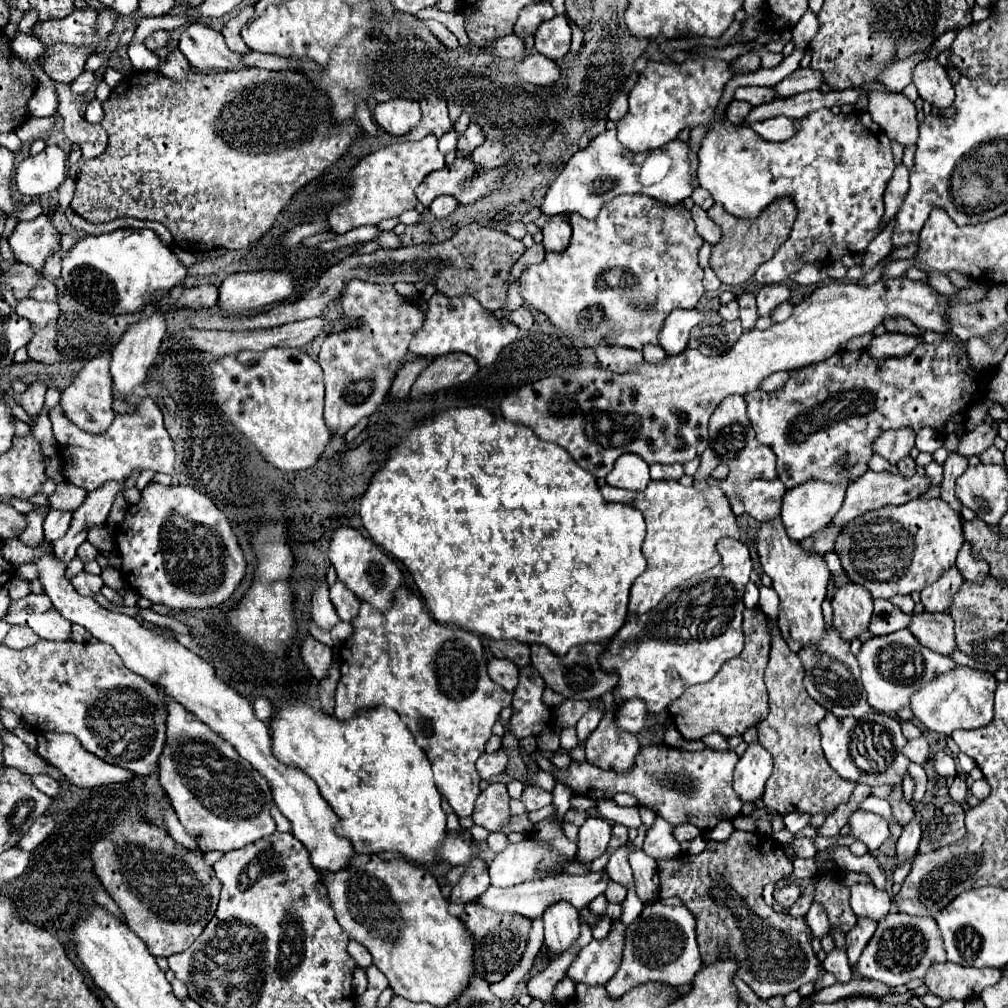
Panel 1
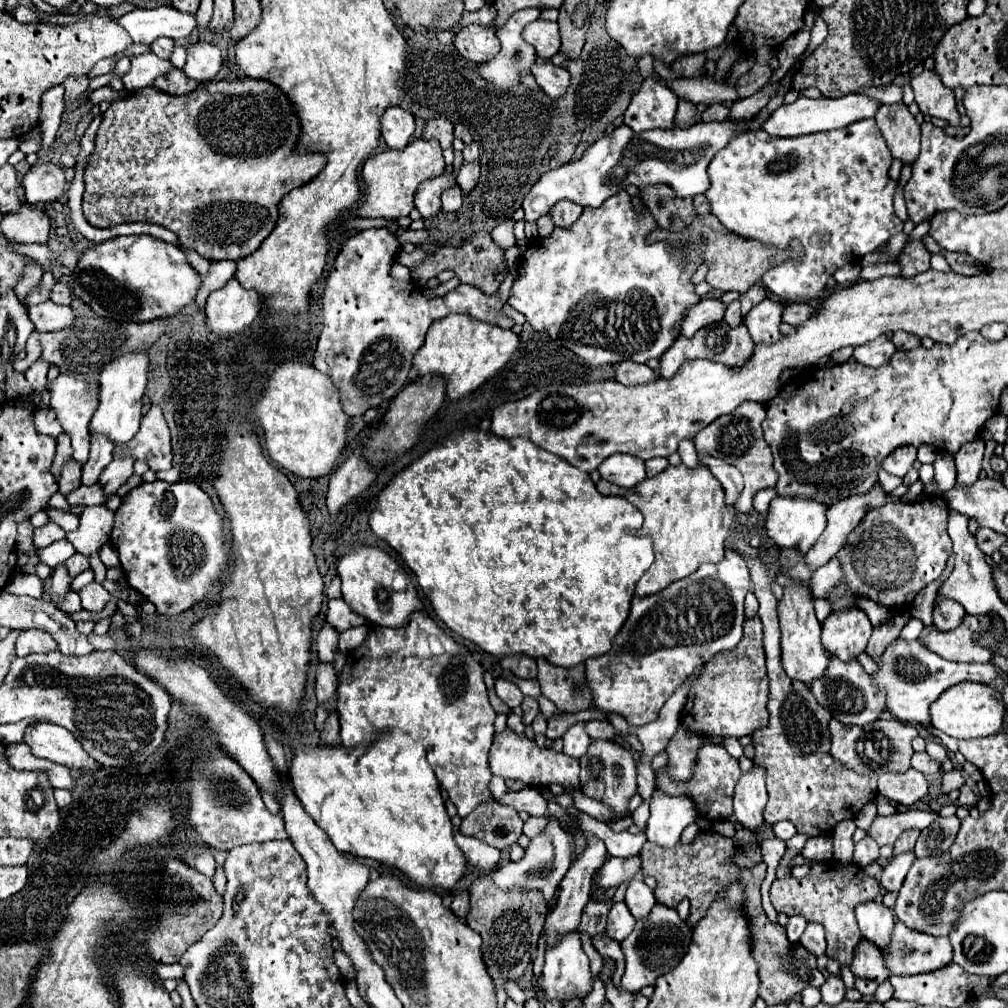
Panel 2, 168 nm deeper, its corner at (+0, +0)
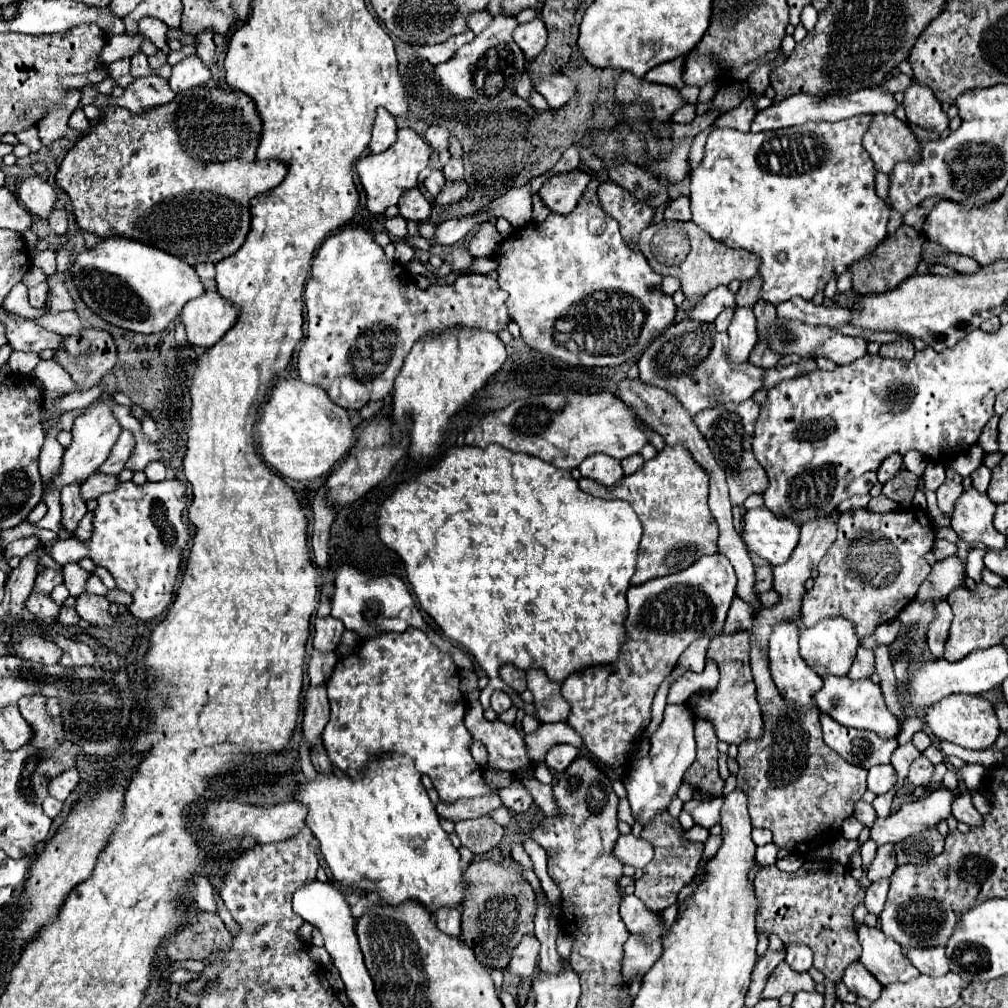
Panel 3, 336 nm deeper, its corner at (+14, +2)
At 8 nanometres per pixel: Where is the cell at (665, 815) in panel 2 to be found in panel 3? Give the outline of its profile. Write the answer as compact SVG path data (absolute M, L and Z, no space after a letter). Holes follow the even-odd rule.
M666 705L664 721L660 729L650 739L650 753L646 759L636 759L630 763L628 773L622 777L622 783L632 805L632 815L646 825L656 813L666 811L672 797L678 793L684 771L696 757L694 743L694 715L688 705Z

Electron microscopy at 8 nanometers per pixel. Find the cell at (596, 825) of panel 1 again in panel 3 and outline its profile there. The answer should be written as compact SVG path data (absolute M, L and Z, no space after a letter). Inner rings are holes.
M528 935L520 941L520 945L514 949L514 953L510 955L510 963L506 967L506 971L510 971L512 975L518 977L532 977L536 973L536 965L538 965L538 951L540 951L540 943L536 937Z

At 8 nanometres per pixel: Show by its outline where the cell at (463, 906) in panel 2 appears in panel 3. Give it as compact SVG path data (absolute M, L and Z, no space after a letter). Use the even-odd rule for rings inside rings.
M442 907L442 909L438 909L438 913L434 915L434 919L436 919L436 927L442 933L460 939L460 911L458 909L446 909L446 907Z

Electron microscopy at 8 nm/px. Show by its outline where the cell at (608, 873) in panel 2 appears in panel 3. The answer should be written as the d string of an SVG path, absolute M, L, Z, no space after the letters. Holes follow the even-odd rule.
M628 833L628 835L620 835L614 855L624 865L632 865L636 869L642 869L654 857L654 847L648 841L644 841L642 837L634 837L632 833Z

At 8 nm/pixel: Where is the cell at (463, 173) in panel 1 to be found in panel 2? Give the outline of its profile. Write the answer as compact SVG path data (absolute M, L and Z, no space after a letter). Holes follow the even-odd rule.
M442 173L438 177L432 177L424 183L420 183L414 203L416 203L416 209L422 213L424 219L440 213L440 209L442 209L440 207L440 195L448 187L456 187L456 177L448 175L448 173Z

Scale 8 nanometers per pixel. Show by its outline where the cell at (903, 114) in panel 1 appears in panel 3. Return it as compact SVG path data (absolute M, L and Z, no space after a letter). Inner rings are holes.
M882 113L874 115L870 129L864 135L864 149L870 153L876 171L882 171L886 175L890 175L894 165L900 163L900 161L916 163L920 159L920 145L918 145L916 135L912 133L910 125L906 121L896 119L896 115L882 115Z

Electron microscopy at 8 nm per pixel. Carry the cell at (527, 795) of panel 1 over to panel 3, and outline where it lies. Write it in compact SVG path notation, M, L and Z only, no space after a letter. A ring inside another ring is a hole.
M492 795L492 797L476 797L476 799L462 799L462 801L454 801L454 803L444 803L438 801L436 811L440 819L448 819L452 823L456 821L464 821L464 819L476 819L482 817L494 809L498 809L502 805L500 797Z

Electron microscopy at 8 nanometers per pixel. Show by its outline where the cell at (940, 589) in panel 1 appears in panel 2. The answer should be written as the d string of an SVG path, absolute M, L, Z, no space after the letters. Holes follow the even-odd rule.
M940 599L934 605L934 627L940 631L950 631L960 625L962 617L966 615L964 607L952 599Z

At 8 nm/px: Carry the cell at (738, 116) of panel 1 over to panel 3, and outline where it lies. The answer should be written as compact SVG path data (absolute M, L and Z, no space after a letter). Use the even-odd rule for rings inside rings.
M686 103L682 109L678 109L678 113L672 113L670 121L674 121L674 123L690 123L694 117L696 117L694 105L688 105Z

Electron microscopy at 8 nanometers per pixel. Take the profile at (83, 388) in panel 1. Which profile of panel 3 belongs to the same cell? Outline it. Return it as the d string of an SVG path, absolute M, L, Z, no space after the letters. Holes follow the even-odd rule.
M68 485L62 489L62 527L74 537L74 531L80 523L80 519L86 515L86 503L82 499L80 487L78 485Z

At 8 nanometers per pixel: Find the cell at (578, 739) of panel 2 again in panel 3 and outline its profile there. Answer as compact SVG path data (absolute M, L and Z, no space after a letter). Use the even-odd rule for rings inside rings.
M554 745L548 755L546 755L546 765L556 771L556 773L562 773L568 769L568 765L576 759L578 755L578 749L572 747L572 745Z

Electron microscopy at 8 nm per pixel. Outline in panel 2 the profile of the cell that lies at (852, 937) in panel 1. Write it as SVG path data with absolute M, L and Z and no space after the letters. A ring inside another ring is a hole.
M862 939L856 945L850 969L854 975L858 977L866 977L866 979L874 979L878 983L886 981L890 977L888 969L882 963L882 953L878 947L872 947L872 943L868 943L868 939Z

